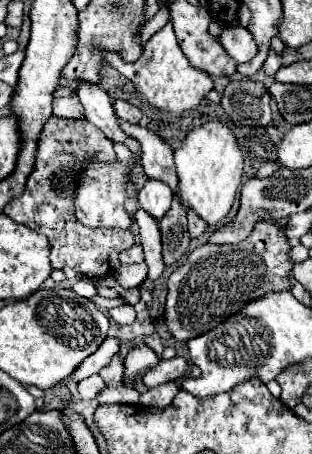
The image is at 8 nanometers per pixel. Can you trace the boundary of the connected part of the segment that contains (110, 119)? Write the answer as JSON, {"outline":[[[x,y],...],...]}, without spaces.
{"outline":[[[84,83],[84,85],[78,85],[78,97],[80,97],[80,103],[86,109],[86,113],[84,113],[86,121],[96,125],[106,135],[106,139],[110,139],[112,143],[122,143],[132,151],[132,165],[126,171],[126,197],[134,199],[136,197],[136,187],[134,187],[134,181],[132,181],[132,171],[136,167],[140,167],[140,157],[142,157],[140,143],[134,137],[126,135],[122,131],[122,127],[118,125],[118,117],[112,109],[112,99],[108,97],[106,91],[98,89],[96,85]]]}

